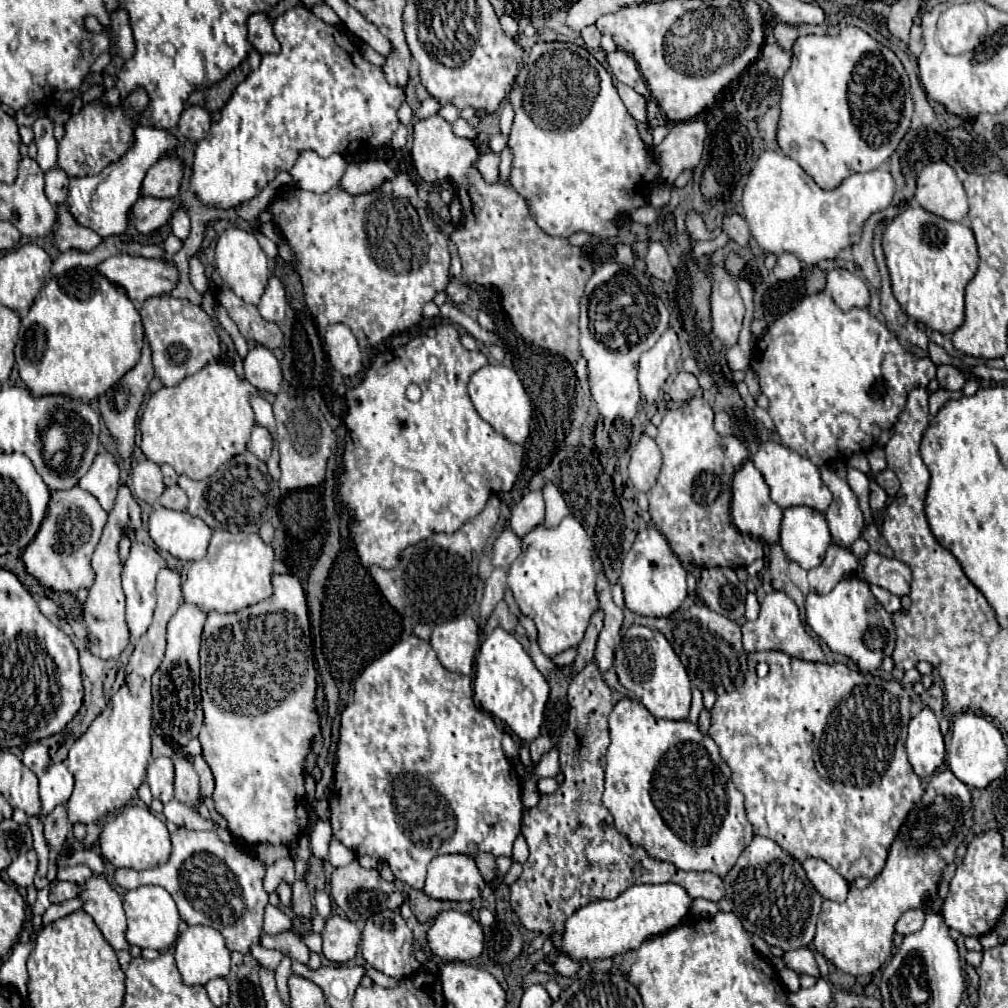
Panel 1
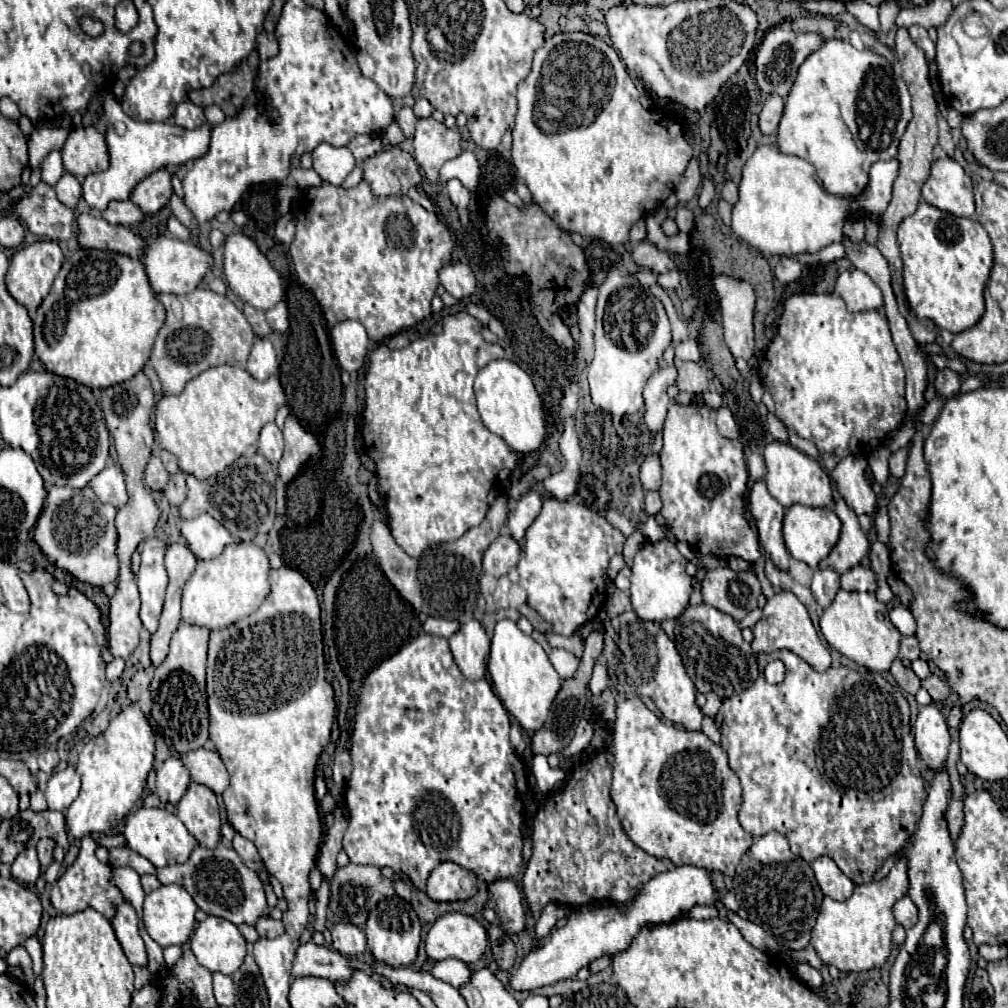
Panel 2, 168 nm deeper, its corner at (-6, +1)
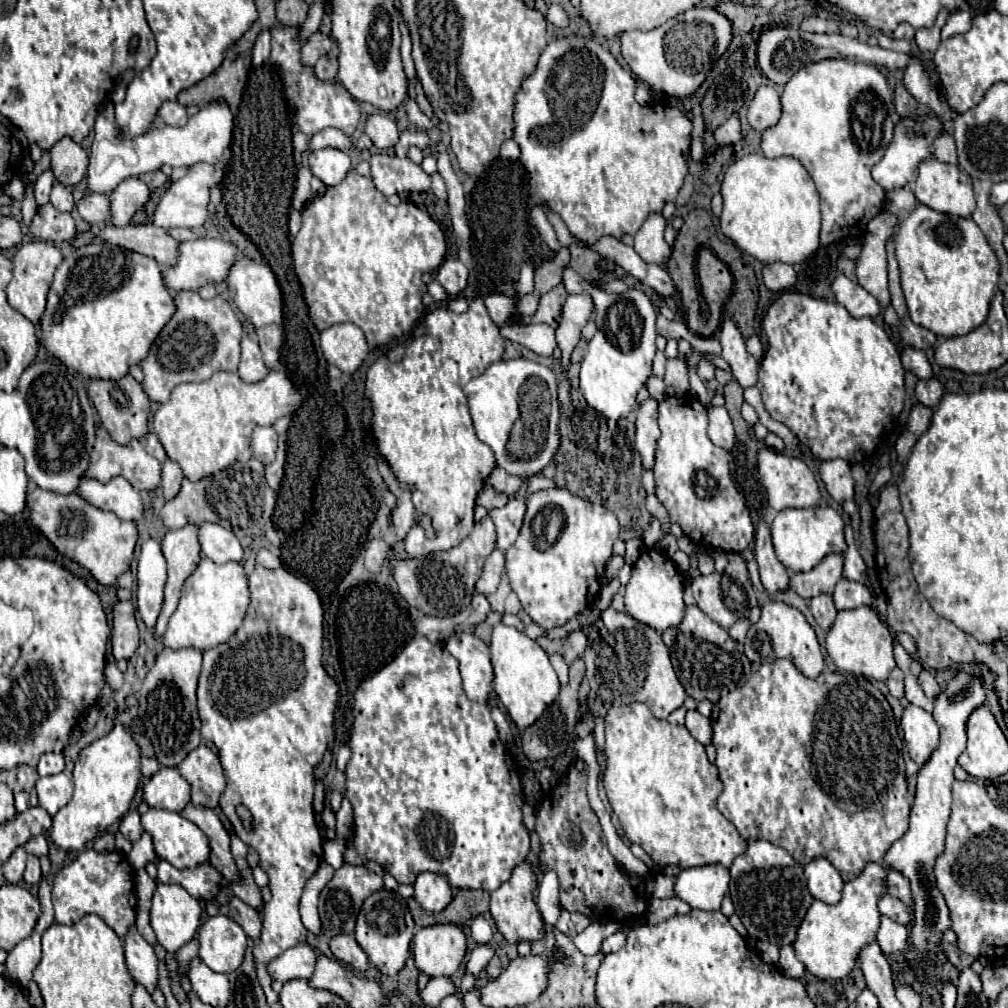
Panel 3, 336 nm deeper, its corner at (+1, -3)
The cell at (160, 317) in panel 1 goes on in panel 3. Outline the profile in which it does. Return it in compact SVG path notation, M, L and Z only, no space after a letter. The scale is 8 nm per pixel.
M179 291L175 295L175 303L175 315L155 339L149 355L141 361L141 369L145 373L141 385L149 399L157 403L169 401L173 387L179 383L205 381L217 371L237 371L239 365L239 341L243 327L231 305L221 295L205 301L197 291Z

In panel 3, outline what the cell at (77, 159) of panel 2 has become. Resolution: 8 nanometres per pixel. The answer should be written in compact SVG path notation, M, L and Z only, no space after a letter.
M63 137L59 139L51 151L49 151L49 159L51 159L51 171L55 175L55 179L63 185L77 185L85 173L87 173L87 165L89 165L89 157L85 153L85 149L81 149L81 145L77 145L73 139Z

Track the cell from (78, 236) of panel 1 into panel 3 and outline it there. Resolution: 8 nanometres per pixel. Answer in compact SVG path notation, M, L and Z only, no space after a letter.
M107 223L99 231L99 237L107 243L153 257L165 269L173 267L173 263L177 261L179 241L175 237L171 237L167 233L167 229L155 227L151 223L127 225L127 227L113 227Z

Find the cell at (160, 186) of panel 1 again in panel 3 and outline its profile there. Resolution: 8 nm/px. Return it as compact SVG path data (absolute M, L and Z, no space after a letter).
M129 177L129 179L121 181L109 193L111 225L115 225L115 227L129 225L133 213L147 203L149 193L151 193L151 189L143 181L139 181L137 177Z

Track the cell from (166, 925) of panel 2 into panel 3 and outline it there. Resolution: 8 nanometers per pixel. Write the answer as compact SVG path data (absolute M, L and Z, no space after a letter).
M163 883L157 885L151 905L151 927L157 935L157 941L165 947L165 951L175 953L179 947L189 943L201 925L201 915L203 915L201 903L195 897L191 897L183 887Z

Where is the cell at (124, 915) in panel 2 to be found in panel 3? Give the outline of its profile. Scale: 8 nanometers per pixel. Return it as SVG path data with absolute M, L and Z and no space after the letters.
M131 927L125 937L125 959L133 979L143 985L147 993L153 993L159 983L159 959L135 927Z

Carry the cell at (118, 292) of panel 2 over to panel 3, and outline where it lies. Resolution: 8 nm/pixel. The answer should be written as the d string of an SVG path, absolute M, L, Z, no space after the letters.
M101 243L101 245L87 245L87 247L81 247L81 249L75 249L71 251L69 257L63 259L61 267L57 269L55 273L55 279L53 279L53 285L49 289L49 297L47 297L47 309L45 309L45 315L41 319L41 331L43 331L43 345L45 349L57 357L61 363L65 363L67 367L73 367L75 371L79 371L81 375L89 377L89 379L111 379L111 381L117 381L121 379L123 375L127 375L129 367L135 365L135 363L141 363L149 351L149 347L153 345L155 337L161 333L161 329L165 327L165 323L173 317L173 311L175 311L175 303L173 303L173 295L171 291L165 287L163 283L163 269L161 265L153 259L153 257L147 257L147 255L141 255L141 253L135 253L135 251L129 251L129 249L123 249L123 247L117 247L117 245L111 245L111 243Z

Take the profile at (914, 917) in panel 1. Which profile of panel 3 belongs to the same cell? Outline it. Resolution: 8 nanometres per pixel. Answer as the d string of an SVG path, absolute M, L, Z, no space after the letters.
M883 895L881 899L879 899L879 913L881 915L887 915L887 917L891 917L893 921L897 921L897 923L903 923L903 925L907 925L909 923L909 909L905 907L905 903L901 903L899 899L893 899L891 895Z

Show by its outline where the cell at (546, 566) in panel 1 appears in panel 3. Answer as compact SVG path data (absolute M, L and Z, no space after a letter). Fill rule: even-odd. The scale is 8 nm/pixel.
M565 487L537 491L527 499L527 513L521 533L513 547L505 553L505 569L511 589L519 595L525 613L541 627L553 629L565 625L577 613L585 611L595 601L601 589L605 565L611 557L611 547L619 537L617 517L603 505L593 505L583 497L573 495ZM545 507L559 507L563 511L563 529L549 549L539 549L533 543L531 521Z

